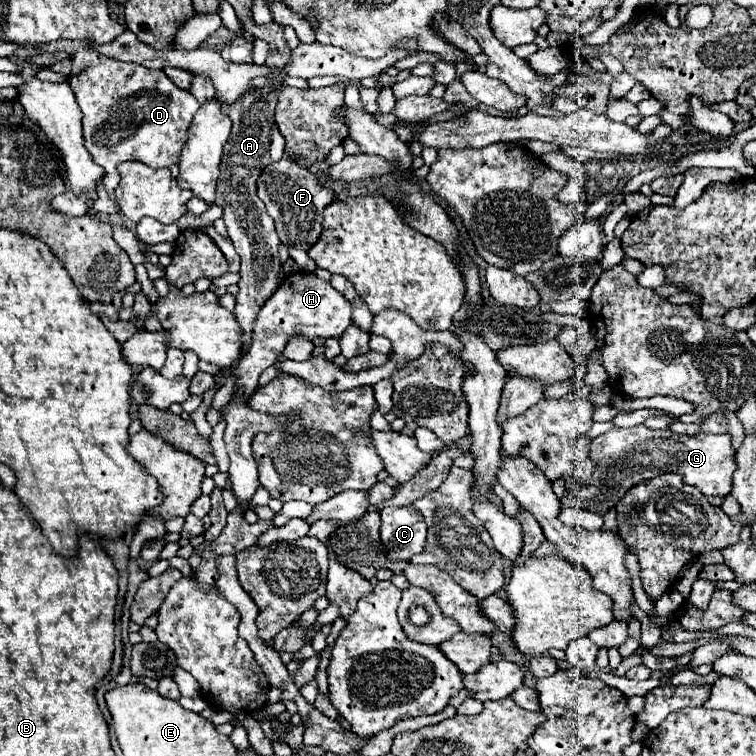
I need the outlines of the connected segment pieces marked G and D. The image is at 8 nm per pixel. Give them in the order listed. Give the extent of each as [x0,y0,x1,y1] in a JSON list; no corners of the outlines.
[[561,425,735,513],[69,51,199,194]]

